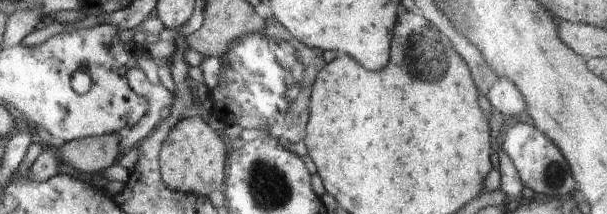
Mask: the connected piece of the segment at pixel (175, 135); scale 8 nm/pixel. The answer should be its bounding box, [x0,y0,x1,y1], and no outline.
[159,110,230,196]

